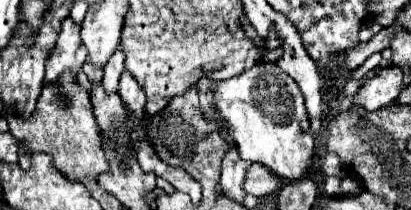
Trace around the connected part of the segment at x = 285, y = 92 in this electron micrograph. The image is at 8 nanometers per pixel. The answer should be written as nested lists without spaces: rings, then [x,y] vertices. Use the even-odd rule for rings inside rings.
[[[258,60],[248,72],[214,82],[206,96],[212,102],[218,120],[228,124],[228,134],[242,160],[268,166],[282,182],[306,176],[312,160],[314,138],[308,130],[310,122],[300,88],[290,76],[286,76],[286,72],[276,70],[272,62]]]

